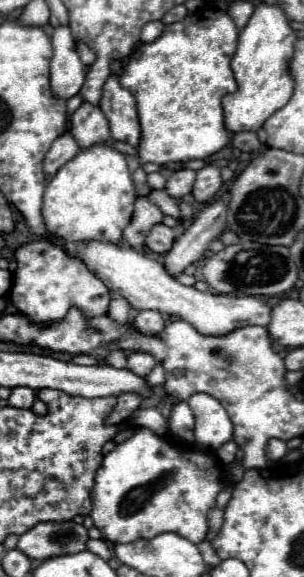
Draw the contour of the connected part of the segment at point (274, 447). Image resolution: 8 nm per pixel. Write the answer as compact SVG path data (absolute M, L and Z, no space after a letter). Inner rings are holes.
M276 438L270 440L268 446L266 446L266 458L268 458L270 462L280 462L280 460L286 456L286 452L288 452L286 442L276 440Z

